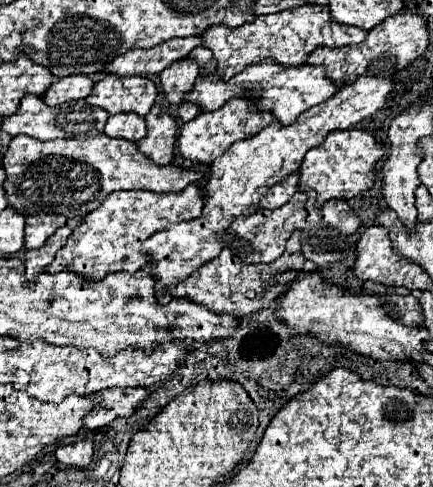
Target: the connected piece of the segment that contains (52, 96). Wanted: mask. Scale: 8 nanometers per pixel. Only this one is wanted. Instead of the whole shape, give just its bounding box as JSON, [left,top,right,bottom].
[43,75,93,107]

